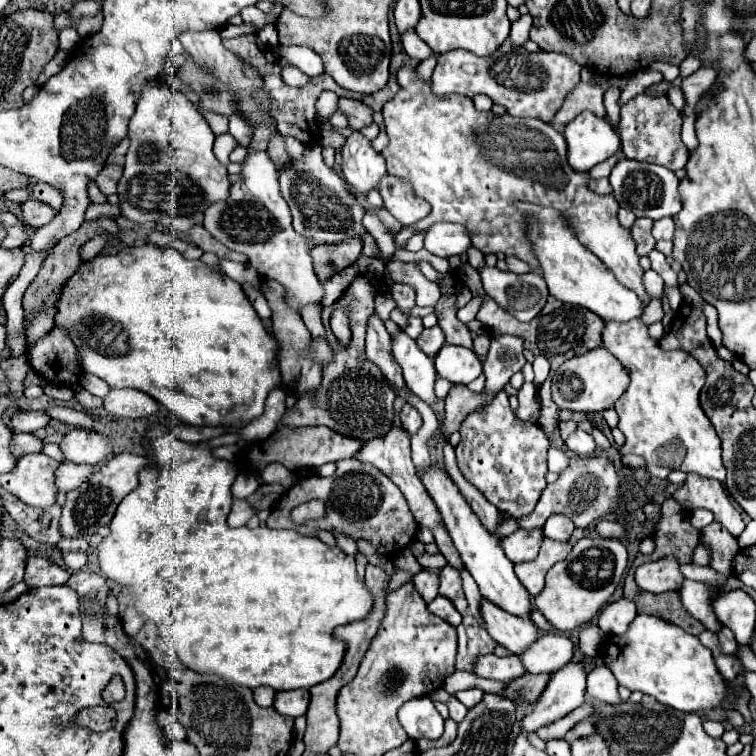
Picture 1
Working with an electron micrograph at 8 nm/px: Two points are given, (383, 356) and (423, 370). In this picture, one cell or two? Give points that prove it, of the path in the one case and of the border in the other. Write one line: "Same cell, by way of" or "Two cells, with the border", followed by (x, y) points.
Two cells, with the border (392, 337), (393, 355), (395, 356), (397, 363), (401, 366), (405, 383), (409, 386), (410, 392)

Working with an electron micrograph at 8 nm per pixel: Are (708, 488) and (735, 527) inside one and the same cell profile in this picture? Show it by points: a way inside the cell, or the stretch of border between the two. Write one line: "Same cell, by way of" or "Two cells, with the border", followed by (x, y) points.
Same cell, by way of (722, 502)

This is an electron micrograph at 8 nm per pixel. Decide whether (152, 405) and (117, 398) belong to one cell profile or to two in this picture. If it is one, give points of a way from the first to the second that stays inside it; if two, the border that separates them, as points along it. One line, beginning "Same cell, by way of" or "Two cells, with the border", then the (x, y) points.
Same cell, by way of (135, 399)

